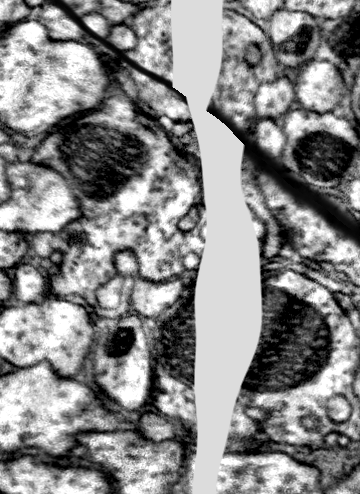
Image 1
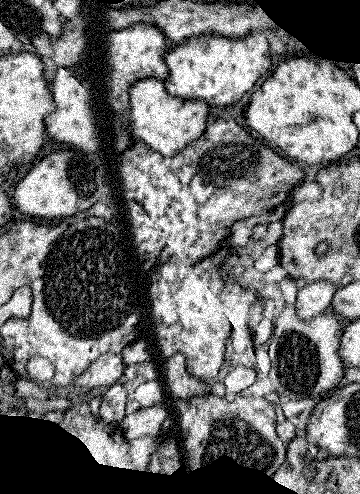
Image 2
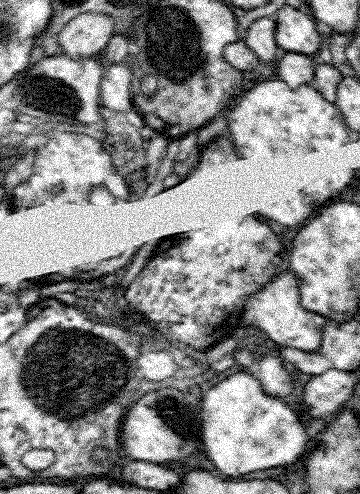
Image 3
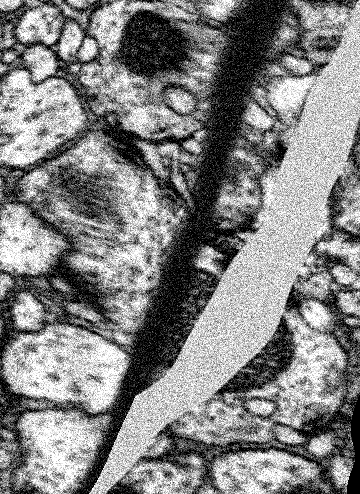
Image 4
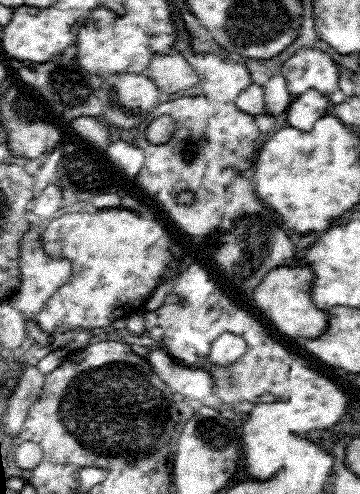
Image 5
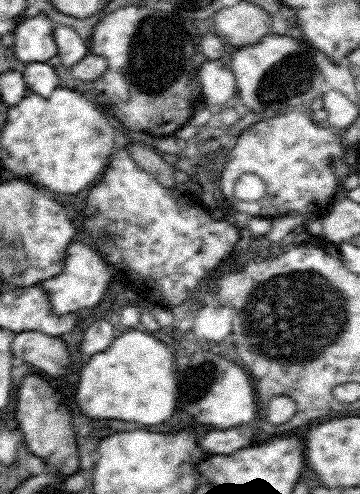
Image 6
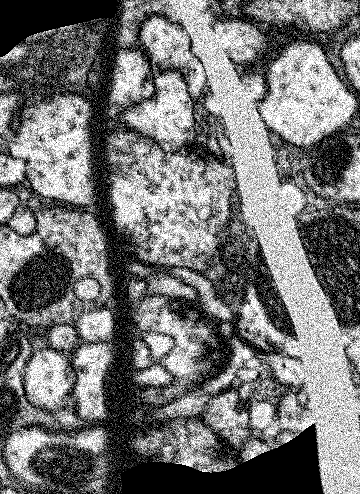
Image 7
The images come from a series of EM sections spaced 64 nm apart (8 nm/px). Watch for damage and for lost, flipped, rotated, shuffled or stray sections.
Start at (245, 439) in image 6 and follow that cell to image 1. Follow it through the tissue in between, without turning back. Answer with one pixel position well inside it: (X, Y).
(155, 428)

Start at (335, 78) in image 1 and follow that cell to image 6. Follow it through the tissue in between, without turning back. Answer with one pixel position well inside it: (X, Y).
(240, 24)

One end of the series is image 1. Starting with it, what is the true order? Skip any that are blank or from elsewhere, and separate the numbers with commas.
1, 5, 2, 4, 7, 3, 6

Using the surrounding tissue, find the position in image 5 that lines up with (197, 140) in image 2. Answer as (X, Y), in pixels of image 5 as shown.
(270, 276)

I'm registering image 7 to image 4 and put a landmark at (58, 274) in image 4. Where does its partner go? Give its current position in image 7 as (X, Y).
(195, 138)

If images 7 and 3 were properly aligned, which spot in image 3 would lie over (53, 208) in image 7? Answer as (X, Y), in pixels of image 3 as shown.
(239, 86)

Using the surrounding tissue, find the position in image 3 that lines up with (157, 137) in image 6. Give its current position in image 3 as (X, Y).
(185, 134)

